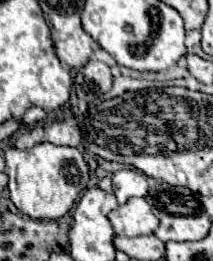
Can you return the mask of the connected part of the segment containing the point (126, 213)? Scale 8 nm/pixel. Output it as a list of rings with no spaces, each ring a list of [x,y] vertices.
[[[130,198],[124,206],[118,206],[116,210],[112,210],[108,214],[108,220],[112,222],[112,228],[118,236],[148,236],[148,234],[154,234],[160,224],[144,198]]]

